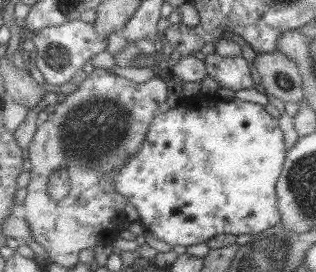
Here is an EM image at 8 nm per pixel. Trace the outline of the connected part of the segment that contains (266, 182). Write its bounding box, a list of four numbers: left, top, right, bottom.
[100,98,286,245]

